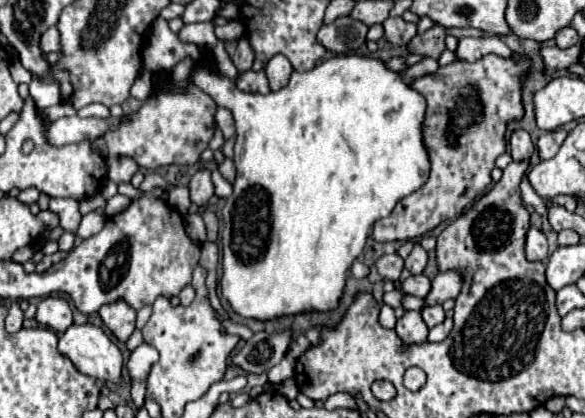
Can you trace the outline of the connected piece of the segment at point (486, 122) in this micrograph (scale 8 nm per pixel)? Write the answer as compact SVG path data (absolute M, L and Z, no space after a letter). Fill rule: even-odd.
M491 53L475 63L457 61L439 67L437 73L419 77L411 83L427 101L423 135L429 149L431 175L423 187L403 197L391 215L373 225L375 241L407 241L421 237L439 223L455 219L487 189L495 159L507 149L507 123L523 117L519 79L527 65L525 59L519 61L515 55L503 59Z

